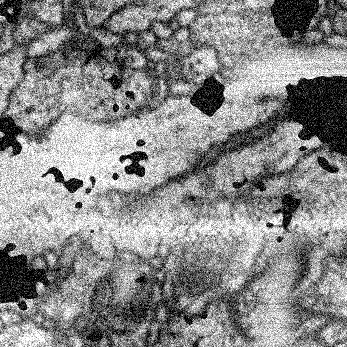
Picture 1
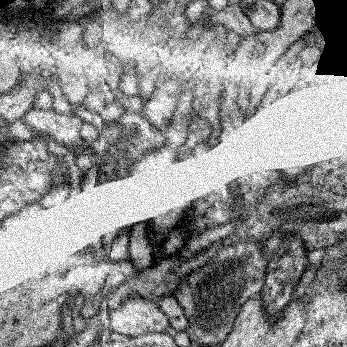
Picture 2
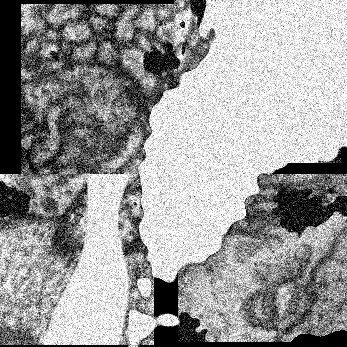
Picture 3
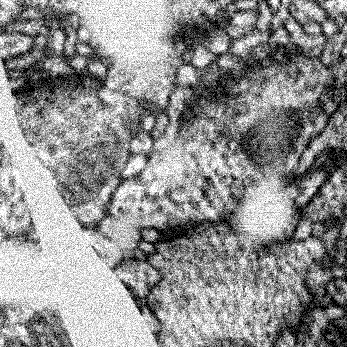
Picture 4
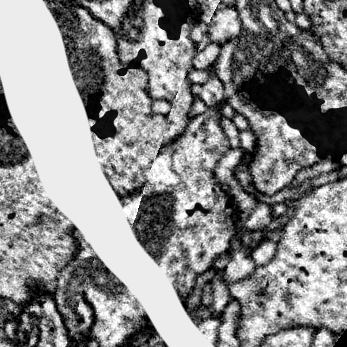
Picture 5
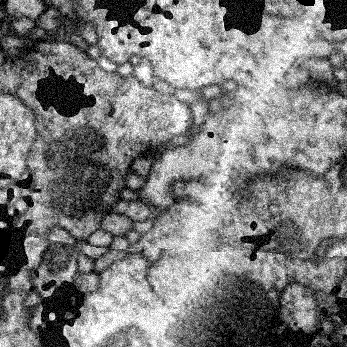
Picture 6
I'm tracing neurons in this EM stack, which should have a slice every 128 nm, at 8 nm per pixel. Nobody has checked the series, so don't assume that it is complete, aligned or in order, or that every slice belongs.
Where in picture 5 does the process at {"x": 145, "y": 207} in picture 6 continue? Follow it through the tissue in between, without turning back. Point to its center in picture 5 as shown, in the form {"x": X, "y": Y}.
{"x": 210, "y": 93}

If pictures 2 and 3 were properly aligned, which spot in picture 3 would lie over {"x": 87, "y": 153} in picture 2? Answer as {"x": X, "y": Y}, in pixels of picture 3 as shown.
{"x": 145, "y": 77}

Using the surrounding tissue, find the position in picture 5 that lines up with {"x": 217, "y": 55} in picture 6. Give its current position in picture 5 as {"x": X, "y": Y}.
{"x": 288, "y": 257}

